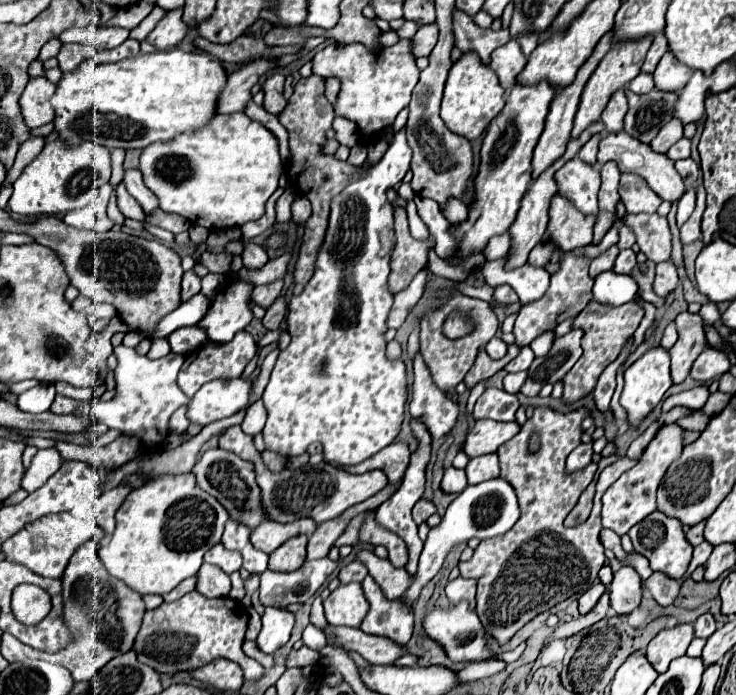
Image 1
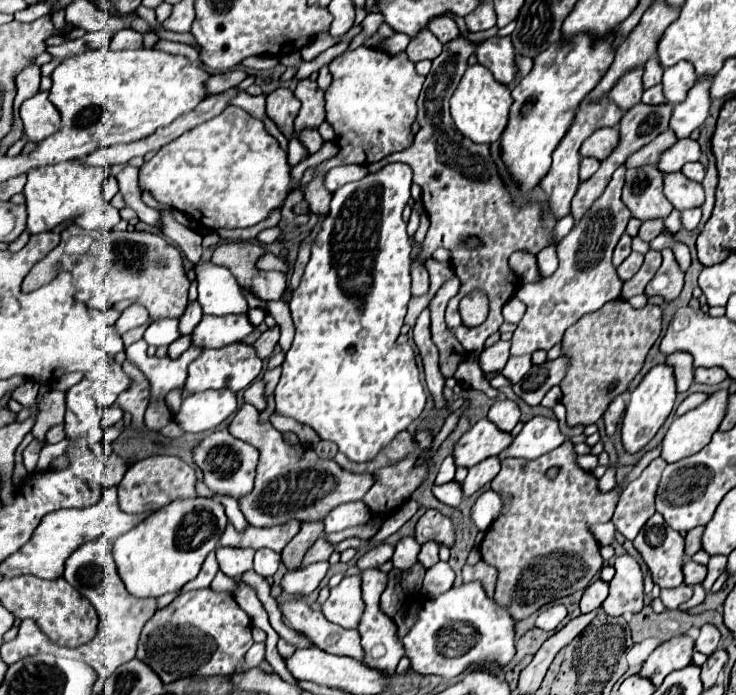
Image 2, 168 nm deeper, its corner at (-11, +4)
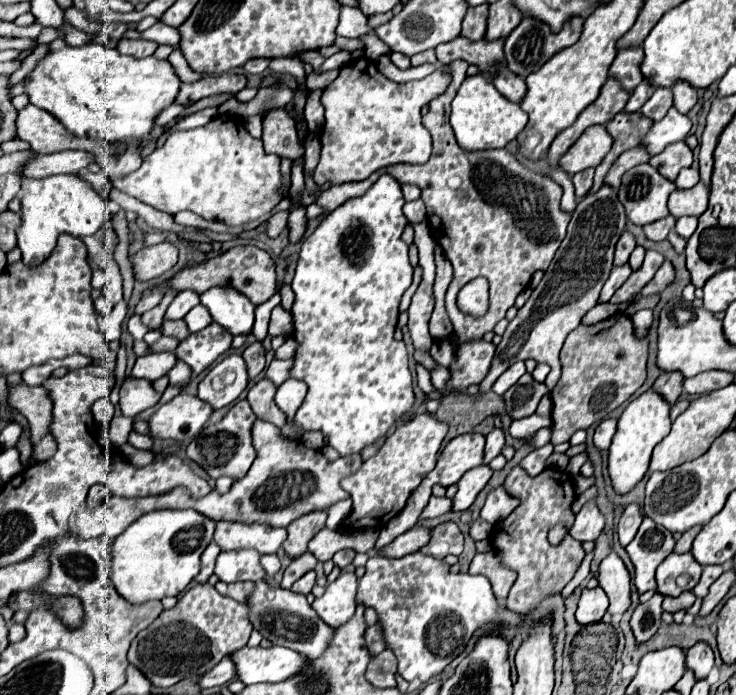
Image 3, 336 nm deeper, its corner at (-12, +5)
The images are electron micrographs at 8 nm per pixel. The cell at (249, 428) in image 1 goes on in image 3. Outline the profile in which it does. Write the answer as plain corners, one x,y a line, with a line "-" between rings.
292,378
288,379
278,388
278,392
276,392
276,404
288,414
288,420
294,418
294,414
300,408
307,390
308,387
305,382

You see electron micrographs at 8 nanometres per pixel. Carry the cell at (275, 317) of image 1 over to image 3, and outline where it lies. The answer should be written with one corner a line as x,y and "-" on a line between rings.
254,342
250,344
244,354
242,354
246,366
248,366
248,380
254,380
262,370
264,370
264,364
266,364
266,358
264,358
264,348
260,342

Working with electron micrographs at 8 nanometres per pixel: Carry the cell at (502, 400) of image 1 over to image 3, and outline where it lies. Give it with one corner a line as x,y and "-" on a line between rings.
494,428
488,438
486,438
486,446
484,446
484,462
482,464
490,464
492,458
496,458
504,448
504,430
502,428

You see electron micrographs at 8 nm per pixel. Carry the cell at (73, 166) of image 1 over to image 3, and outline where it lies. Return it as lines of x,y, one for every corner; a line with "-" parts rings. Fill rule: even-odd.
62,174
62,176
46,176
40,180
24,178
20,188
22,188
20,190
22,224
18,226
16,236
18,248
22,252
22,262
26,266
42,264
56,248
60,234
70,234
74,238
92,236
106,222
106,204
102,194
78,176
-
74,218
76,218
76,232
74,232

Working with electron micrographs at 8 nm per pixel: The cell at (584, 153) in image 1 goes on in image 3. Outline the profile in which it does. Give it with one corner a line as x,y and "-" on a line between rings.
588,168
586,172
578,172
576,176
572,176
572,182
574,182
574,192
576,192
576,198
584,198
590,188
592,188
592,178
594,178
594,168

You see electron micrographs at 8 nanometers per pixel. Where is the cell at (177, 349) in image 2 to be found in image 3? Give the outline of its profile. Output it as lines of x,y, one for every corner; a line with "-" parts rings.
160,352
160,354
148,354
136,360
130,376
132,378
146,378
154,382
156,378
164,376
172,366
176,364
176,356
172,352

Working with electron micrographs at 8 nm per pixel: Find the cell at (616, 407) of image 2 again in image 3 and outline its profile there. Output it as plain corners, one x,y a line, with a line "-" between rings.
612,418
600,422
600,426
596,428
596,432
594,432
594,446
600,452
608,450
610,442
612,442
612,436
614,436
614,430
616,430
616,420
612,420

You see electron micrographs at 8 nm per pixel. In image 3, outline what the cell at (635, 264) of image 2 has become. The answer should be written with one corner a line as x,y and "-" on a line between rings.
628,264
618,266
618,268
612,268
612,272
610,272
610,276
608,276
608,280
606,280
604,288
602,288
602,292
600,292
598,302
608,302
612,298
612,294
628,280
630,274
632,274
632,270
630,270

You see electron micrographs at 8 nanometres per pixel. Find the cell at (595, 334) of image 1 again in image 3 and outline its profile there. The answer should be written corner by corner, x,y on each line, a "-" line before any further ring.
616,314
608,320
602,320
594,326
578,326
572,330
560,350
560,362
562,362
562,376
558,384
552,388
552,444
568,442
570,436
576,430
586,430
594,422
602,422
610,416
612,410
616,410
620,404
624,404
646,380
646,356
648,356
648,340
638,340
634,334
632,320
626,314

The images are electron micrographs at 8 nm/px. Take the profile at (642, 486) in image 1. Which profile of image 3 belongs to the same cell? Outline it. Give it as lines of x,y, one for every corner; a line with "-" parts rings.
630,504
630,506
622,512
622,516
620,516
620,520
618,520
618,536
620,536
620,544
622,544
624,548
626,548
626,546
632,542
632,538
636,536
640,522
642,522
640,506

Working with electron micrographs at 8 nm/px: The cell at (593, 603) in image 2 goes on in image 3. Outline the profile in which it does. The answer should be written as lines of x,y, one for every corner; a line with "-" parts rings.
598,586
592,590
584,588
578,602
578,610
576,610
576,622
582,626
600,622
606,610
608,610
608,596
604,594
604,590

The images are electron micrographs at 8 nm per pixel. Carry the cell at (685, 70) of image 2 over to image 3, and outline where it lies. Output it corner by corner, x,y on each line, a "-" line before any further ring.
674,84
672,92
674,92
674,106
678,108
680,114
688,114
698,102
698,94
690,84

